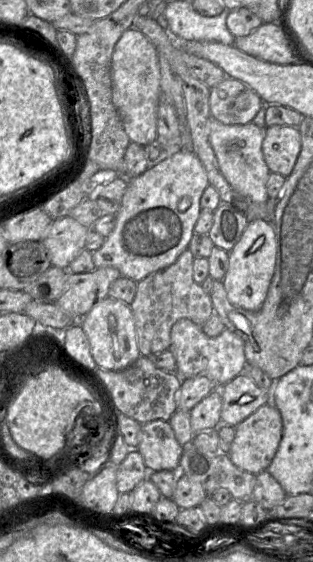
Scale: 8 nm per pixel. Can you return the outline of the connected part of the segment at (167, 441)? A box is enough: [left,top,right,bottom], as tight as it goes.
[137,419,184,472]

